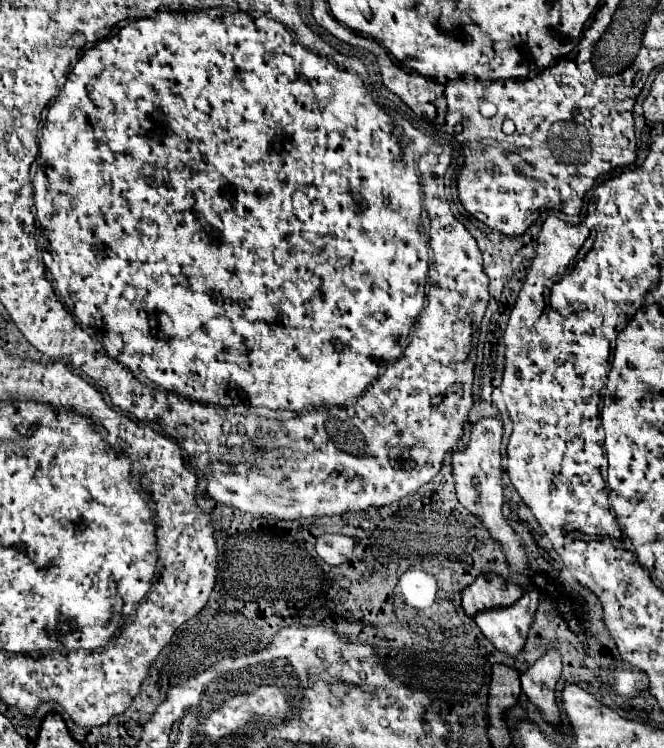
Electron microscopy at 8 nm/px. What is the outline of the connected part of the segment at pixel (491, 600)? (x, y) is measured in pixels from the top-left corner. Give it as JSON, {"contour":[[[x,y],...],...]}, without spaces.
{"contour":[[[482,574],[464,590],[462,608],[470,618],[474,618],[486,610],[512,606],[522,594],[524,590],[520,586],[508,584],[498,574]]]}

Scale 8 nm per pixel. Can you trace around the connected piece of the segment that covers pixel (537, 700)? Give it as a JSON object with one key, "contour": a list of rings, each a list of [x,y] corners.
{"contour":[[[550,650],[534,666],[530,666],[528,672],[520,676],[522,692],[542,712],[542,718],[556,726],[562,724],[560,710],[558,710],[556,696],[554,696],[560,672],[562,672],[560,654],[556,650]]]}

